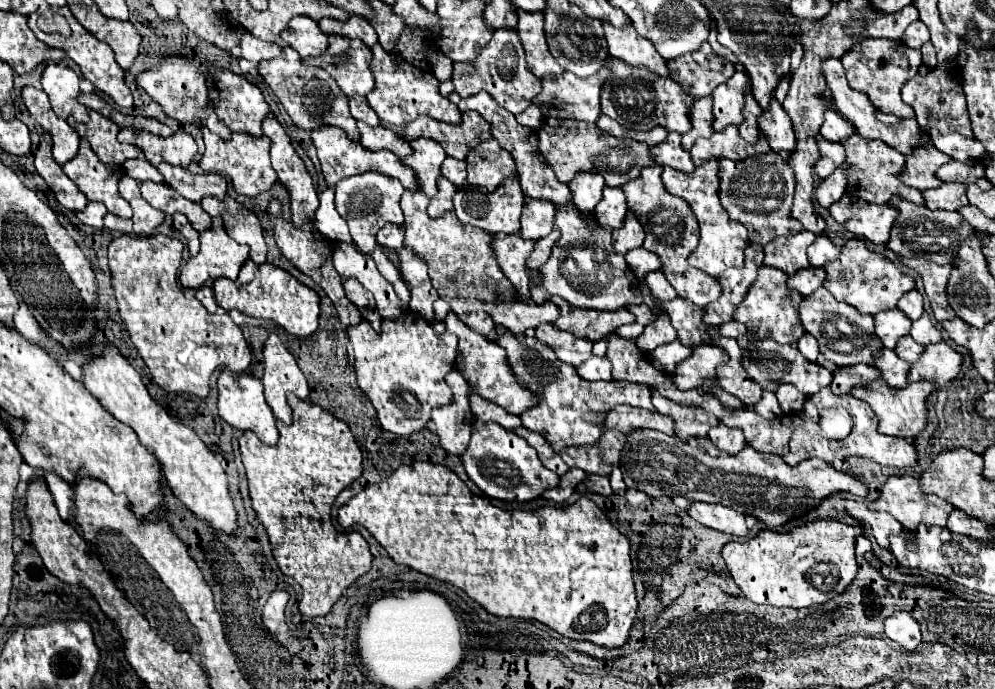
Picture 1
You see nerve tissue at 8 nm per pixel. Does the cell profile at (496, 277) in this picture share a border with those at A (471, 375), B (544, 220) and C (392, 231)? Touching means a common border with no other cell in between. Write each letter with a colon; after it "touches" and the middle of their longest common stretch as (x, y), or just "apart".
A: touches (467, 325)
B: apart
C: touches (404, 235)

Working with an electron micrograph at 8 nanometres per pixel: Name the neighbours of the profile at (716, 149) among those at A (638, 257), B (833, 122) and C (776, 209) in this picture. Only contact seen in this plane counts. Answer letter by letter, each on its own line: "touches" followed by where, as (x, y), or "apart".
A: apart
B: apart
C: touches (744, 158)

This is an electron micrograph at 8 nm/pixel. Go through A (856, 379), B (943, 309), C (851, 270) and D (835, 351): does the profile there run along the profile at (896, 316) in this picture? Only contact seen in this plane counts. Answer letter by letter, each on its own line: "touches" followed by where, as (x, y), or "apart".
A: apart
B: apart
C: touches (884, 310)
D: touches (875, 333)

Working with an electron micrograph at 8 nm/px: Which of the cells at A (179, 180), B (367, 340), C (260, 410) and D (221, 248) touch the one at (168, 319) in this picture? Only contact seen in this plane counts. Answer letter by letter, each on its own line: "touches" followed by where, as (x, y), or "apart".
A: apart
B: apart
C: touches (232, 371)
D: touches (179, 279)

